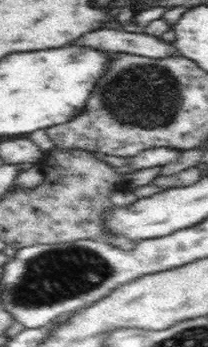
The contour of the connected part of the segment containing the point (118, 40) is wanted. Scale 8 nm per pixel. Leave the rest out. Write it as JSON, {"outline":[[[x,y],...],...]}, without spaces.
{"outline":[[[123,29],[92,30],[79,38],[70,41],[72,46],[95,47],[96,50],[108,52],[124,52],[152,58],[162,58],[168,55],[178,55],[172,45],[164,43],[158,37],[146,34],[132,34]]]}

